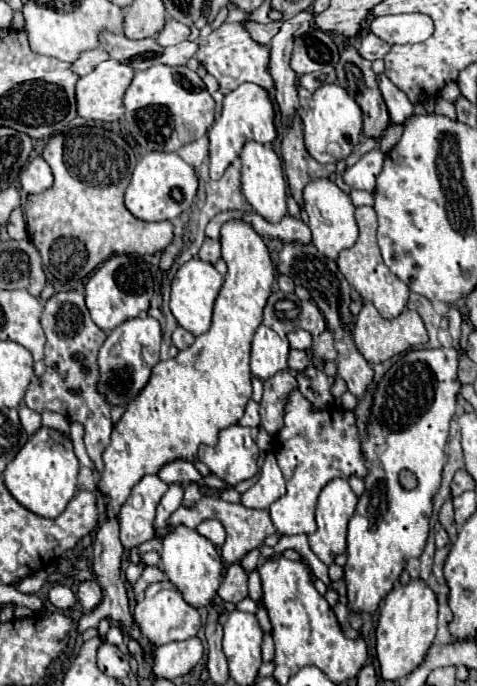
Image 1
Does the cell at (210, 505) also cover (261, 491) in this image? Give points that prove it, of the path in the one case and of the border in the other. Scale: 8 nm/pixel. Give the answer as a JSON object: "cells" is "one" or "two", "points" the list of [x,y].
{"cells":"two","points":[[241,503],[242,506],[245,506],[246,508],[251,508],[252,510],[268,509]]}

